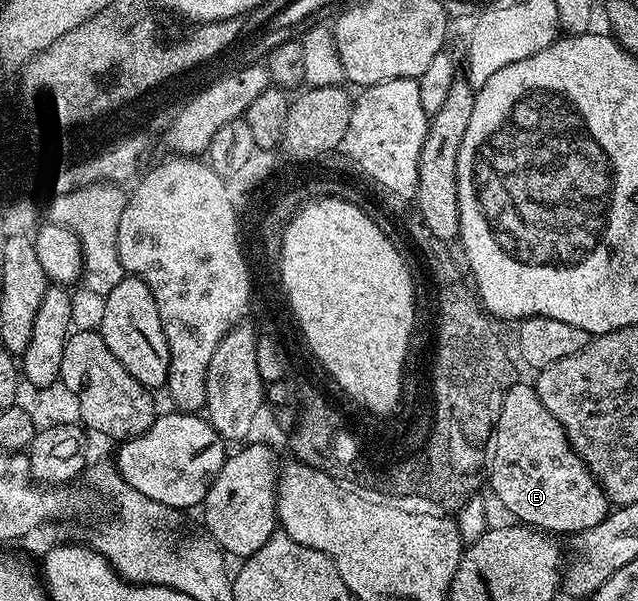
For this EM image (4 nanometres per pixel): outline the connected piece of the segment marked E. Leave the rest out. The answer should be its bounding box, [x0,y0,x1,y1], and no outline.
[489,385,609,536]

